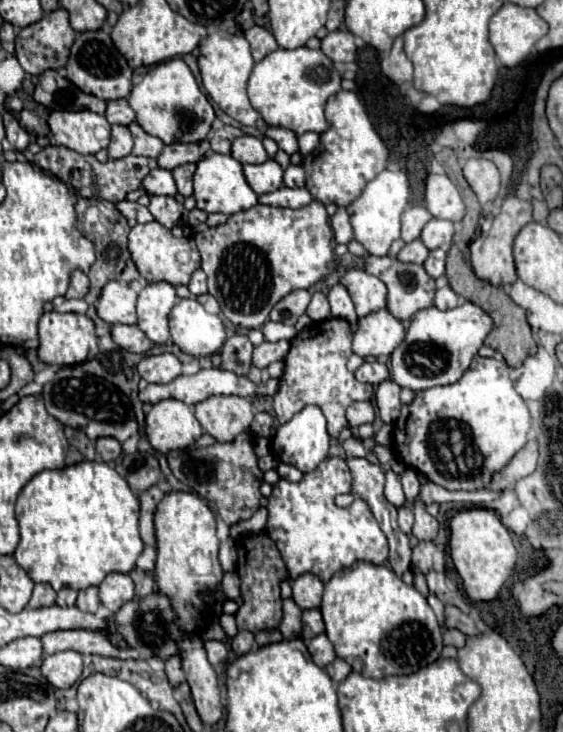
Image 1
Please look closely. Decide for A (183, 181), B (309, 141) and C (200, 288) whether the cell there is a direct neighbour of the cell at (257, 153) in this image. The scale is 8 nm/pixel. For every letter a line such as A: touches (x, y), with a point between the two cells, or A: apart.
A: apart
B: apart
C: apart

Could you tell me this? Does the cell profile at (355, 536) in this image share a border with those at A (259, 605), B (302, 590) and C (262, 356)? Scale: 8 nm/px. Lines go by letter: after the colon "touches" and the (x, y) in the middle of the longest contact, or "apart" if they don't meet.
A: touches (283, 562)
B: touches (309, 573)
C: apart

